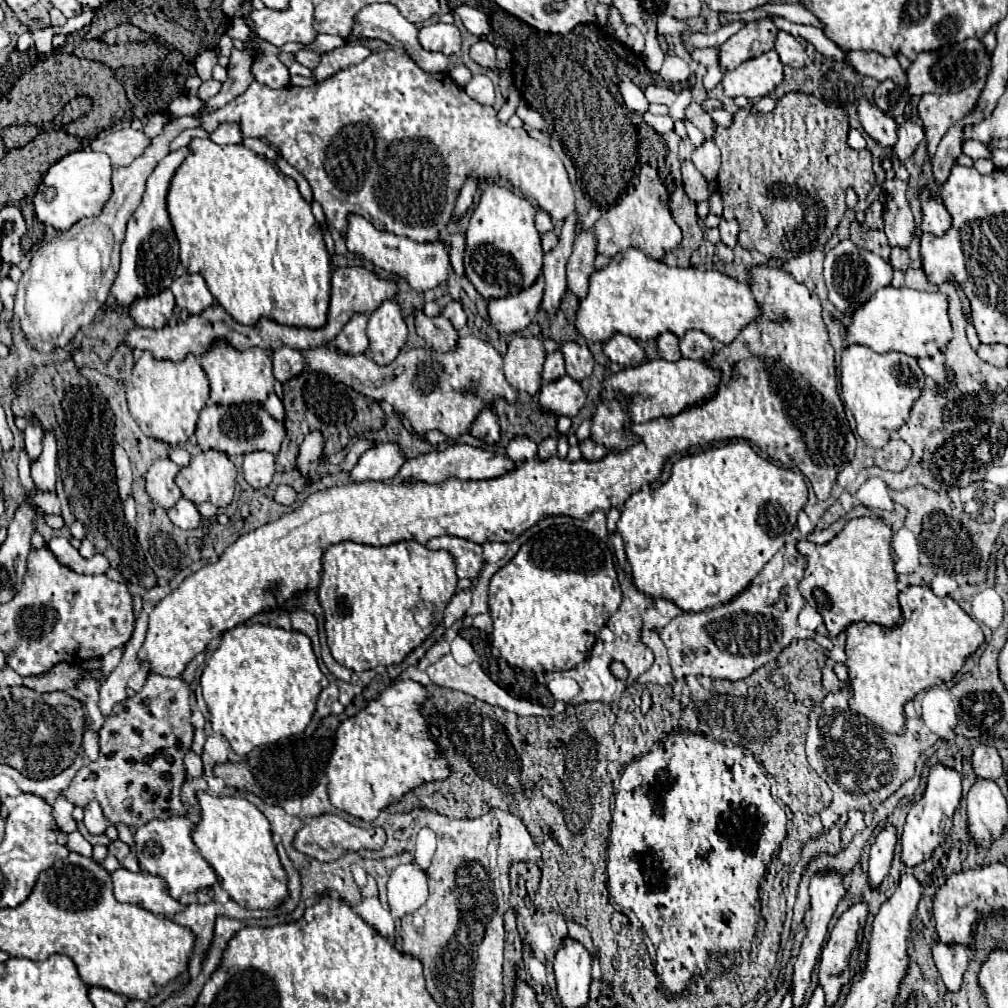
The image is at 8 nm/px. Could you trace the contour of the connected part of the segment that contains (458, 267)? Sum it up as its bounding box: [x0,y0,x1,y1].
[448,233,464,275]

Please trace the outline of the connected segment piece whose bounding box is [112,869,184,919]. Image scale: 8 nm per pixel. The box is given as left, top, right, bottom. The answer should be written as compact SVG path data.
M118 869L112 873L112 881L116 899L122 903L140 905L152 913L166 915L168 919L172 919L184 909L180 901L170 897L166 883L160 877L150 875L146 871L132 873L128 869Z

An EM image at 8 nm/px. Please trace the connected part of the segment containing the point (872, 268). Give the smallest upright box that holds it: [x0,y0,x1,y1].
[824,239,894,317]

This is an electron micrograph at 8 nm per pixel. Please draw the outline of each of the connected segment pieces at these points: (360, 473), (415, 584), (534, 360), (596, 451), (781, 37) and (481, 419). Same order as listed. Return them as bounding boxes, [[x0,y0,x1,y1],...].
[[350,441,406,481],[318,541,458,671],[504,335,546,395],[580,439,608,461],[774,31,806,67],[472,409,500,445]]

